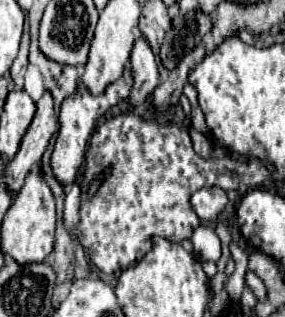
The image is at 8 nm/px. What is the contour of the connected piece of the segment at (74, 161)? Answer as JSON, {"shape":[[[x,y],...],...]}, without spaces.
{"shape":[[[125,68],[125,74],[115,84],[111,84],[111,88],[107,88],[107,92],[103,92],[101,96],[93,96],[85,88],[81,88],[75,96],[69,96],[67,100],[63,100],[61,112],[59,112],[59,134],[57,134],[57,140],[55,140],[53,154],[51,154],[51,168],[53,168],[53,174],[55,174],[55,178],[61,186],[67,186],[77,178],[77,174],[83,166],[87,142],[91,138],[91,132],[95,128],[97,118],[103,116],[117,102],[127,100],[131,86],[133,86],[133,78],[131,78],[129,68]]]}

